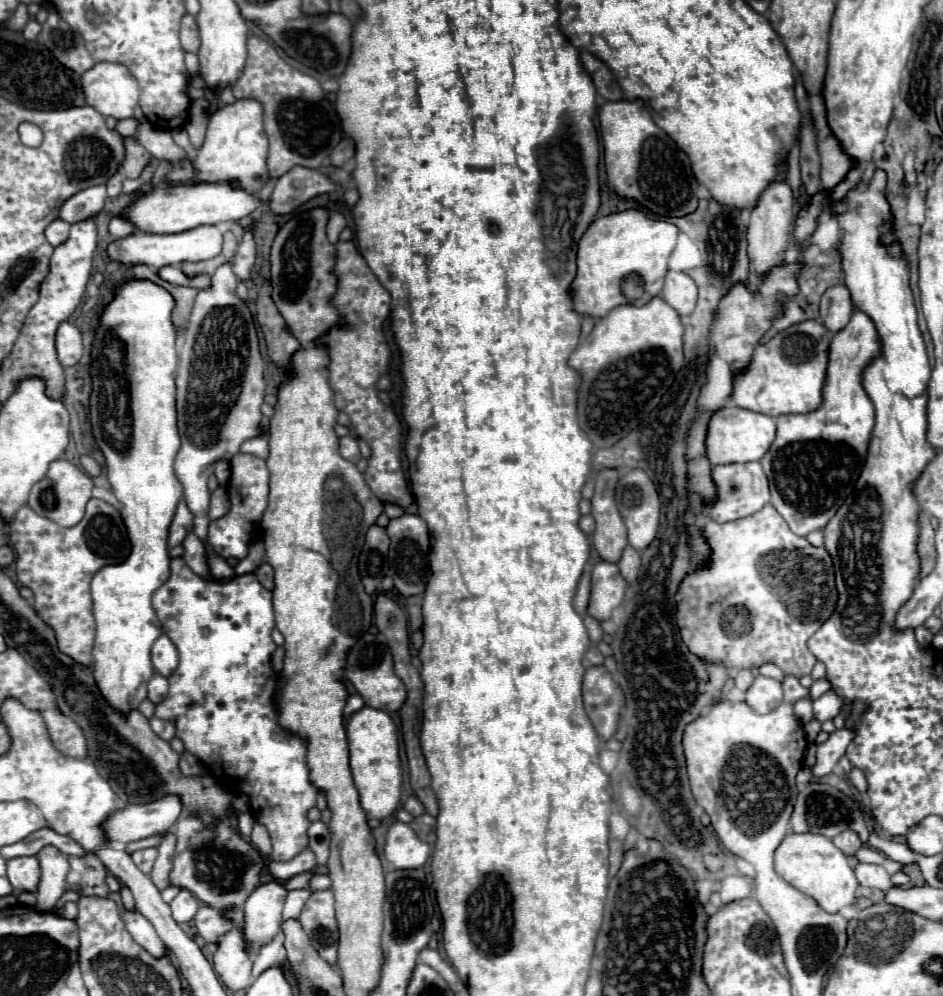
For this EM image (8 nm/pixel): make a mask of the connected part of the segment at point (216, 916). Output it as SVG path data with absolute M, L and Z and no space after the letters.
M201 905L199 911L193 917L195 929L197 933L205 939L205 941L217 941L221 935L225 935L227 931L233 929L233 925L215 909Z

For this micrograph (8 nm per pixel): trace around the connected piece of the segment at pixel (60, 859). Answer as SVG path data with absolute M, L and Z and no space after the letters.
M51 845L41 849L41 853L37 853L37 859L41 863L41 883L37 889L35 909L51 911L57 899L65 893L65 875L69 871L69 861L65 853Z

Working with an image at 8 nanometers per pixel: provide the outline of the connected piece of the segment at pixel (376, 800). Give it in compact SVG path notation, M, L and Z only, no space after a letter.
M365 705L349 717L347 741L351 753L351 773L361 797L361 807L371 819L385 819L393 815L401 797L399 737L393 719L385 711Z

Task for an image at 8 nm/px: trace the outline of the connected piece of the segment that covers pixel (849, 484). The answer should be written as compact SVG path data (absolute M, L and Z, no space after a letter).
M861 309L853 311L845 329L833 335L821 407L803 415L777 417L777 437L761 465L769 479L771 503L797 535L823 529L853 493L875 425L875 409L863 389L863 371L879 355L881 339L871 317Z

